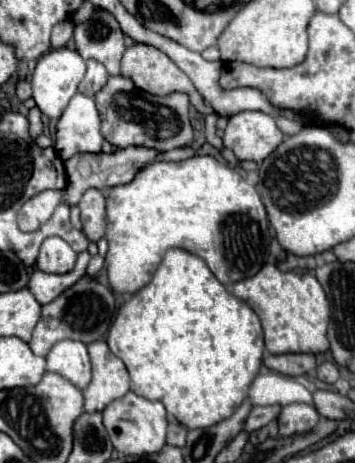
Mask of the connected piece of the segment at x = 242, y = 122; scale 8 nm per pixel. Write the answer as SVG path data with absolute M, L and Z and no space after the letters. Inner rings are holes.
M242 111L228 119L228 125L224 129L224 147L232 149L240 161L256 161L262 163L274 147L282 143L282 131L276 127L274 117L262 113L262 111Z

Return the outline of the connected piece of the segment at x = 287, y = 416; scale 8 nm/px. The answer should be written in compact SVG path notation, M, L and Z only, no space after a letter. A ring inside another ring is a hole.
M306 403L286 405L286 407L282 407L282 411L278 415L280 435L288 437L294 433L306 433L318 423L318 419L320 419L320 415L312 405L306 405Z

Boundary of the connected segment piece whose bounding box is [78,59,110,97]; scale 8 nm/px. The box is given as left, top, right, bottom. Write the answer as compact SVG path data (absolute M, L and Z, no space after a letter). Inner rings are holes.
M90 59L90 61L88 61L88 71L86 71L86 75L84 75L84 79L82 79L78 91L84 93L84 95L88 95L88 97L94 97L94 95L106 85L108 77L110 77L110 75L108 75L106 67L104 67L102 63Z

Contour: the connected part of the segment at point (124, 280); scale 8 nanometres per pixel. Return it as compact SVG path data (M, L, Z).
M194 155L178 163L148 163L130 183L110 189L106 221L106 271L108 283L116 293L136 293L150 283L164 253L172 247L186 249L204 259L222 285L252 277L270 261L272 237L268 233L268 217L266 209L262 209L260 195L238 171L210 155Z

